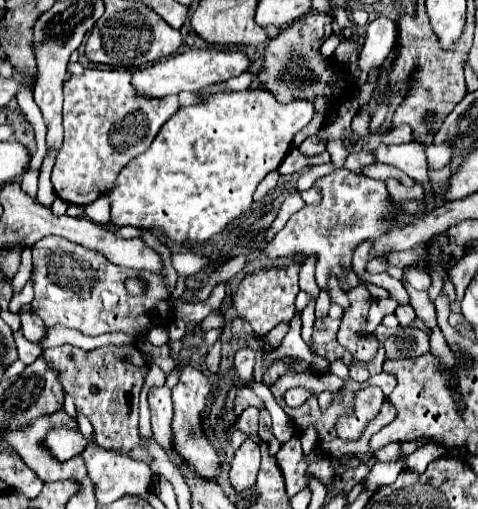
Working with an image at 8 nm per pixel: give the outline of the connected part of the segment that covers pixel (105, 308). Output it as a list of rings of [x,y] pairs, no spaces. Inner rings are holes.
[[[143,230],[141,238],[153,250],[159,250],[159,254],[163,256],[165,268],[159,274],[149,271],[137,272],[115,266],[99,252],[85,250],[83,246],[73,244],[61,236],[41,238],[31,248],[33,252],[31,282],[35,290],[31,310],[43,320],[45,326],[61,324],[67,328],[75,328],[87,336],[99,336],[105,332],[127,332],[135,336],[141,330],[149,332],[153,324],[169,324],[171,322],[169,296],[177,282],[177,272],[173,270],[171,258],[169,258],[171,252],[149,230]],[[133,277],[141,278],[148,285],[146,294],[141,298],[135,298],[125,290],[125,280]],[[157,302],[161,302],[161,320],[151,320],[149,314],[155,310]]]

